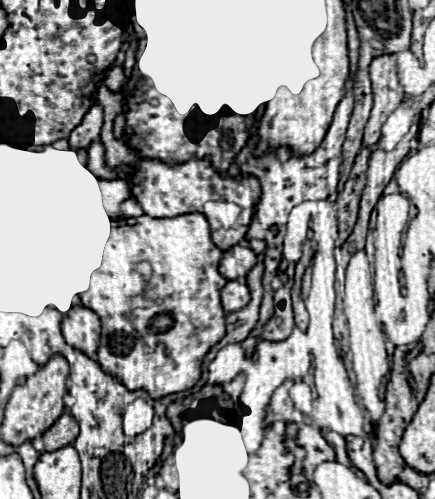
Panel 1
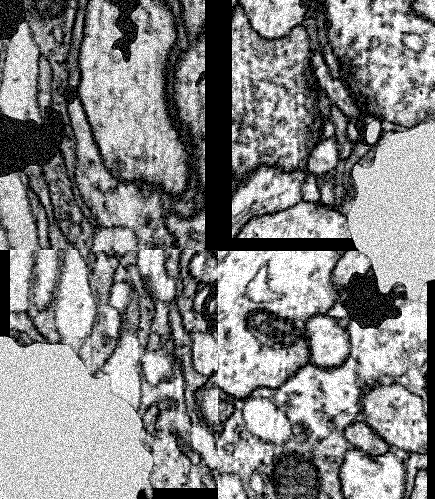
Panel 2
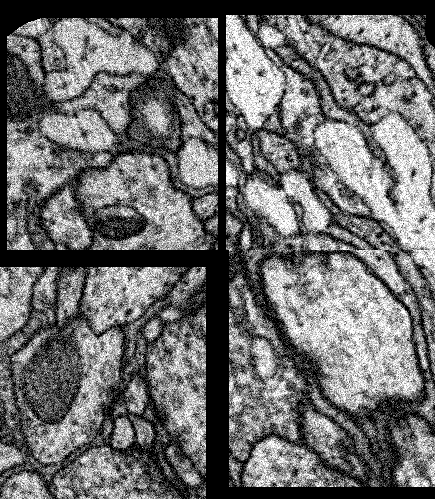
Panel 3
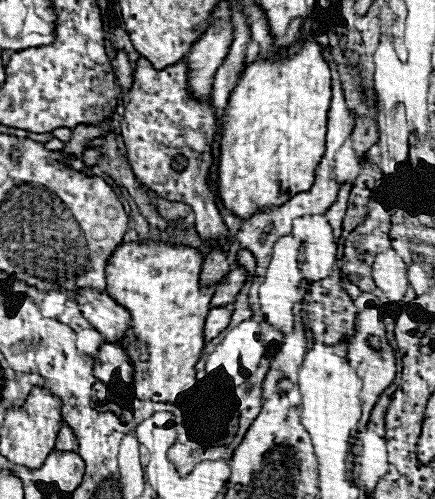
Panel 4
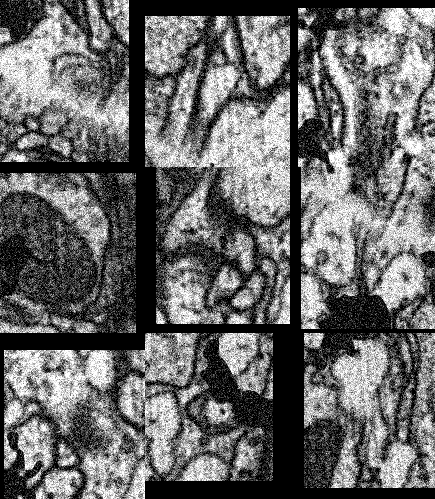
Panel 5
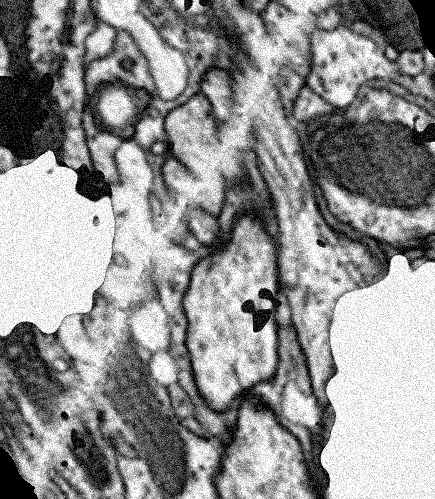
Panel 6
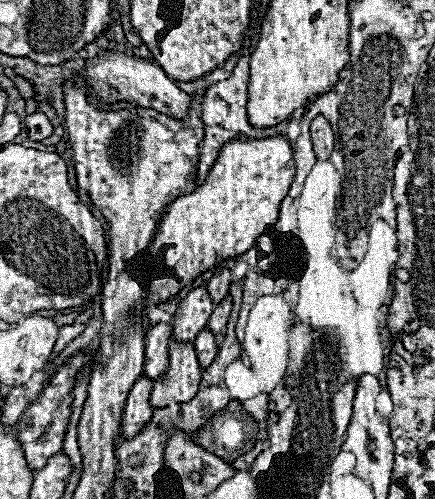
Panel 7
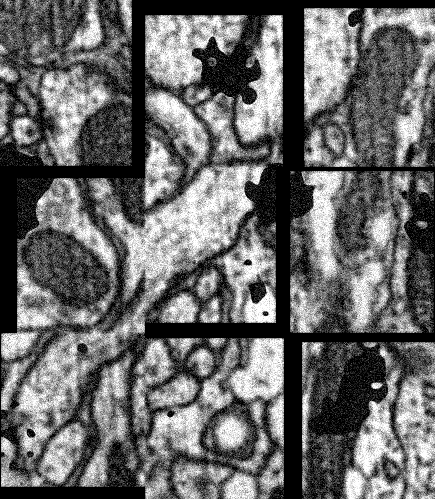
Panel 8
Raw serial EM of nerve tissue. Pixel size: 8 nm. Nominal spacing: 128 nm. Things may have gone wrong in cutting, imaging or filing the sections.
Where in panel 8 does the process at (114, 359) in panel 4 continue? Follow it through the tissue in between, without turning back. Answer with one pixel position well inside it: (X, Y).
(144, 398)

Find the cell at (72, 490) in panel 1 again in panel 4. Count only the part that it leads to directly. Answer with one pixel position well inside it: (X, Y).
(62, 474)

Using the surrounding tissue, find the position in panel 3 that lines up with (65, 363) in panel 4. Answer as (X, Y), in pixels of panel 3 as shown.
(26, 232)

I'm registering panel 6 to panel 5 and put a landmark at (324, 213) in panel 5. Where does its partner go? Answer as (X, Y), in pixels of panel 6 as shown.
(161, 313)

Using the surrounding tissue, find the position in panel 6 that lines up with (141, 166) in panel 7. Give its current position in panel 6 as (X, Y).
(327, 279)

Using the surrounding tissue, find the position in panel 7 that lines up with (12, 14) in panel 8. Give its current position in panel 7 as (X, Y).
(31, 13)

